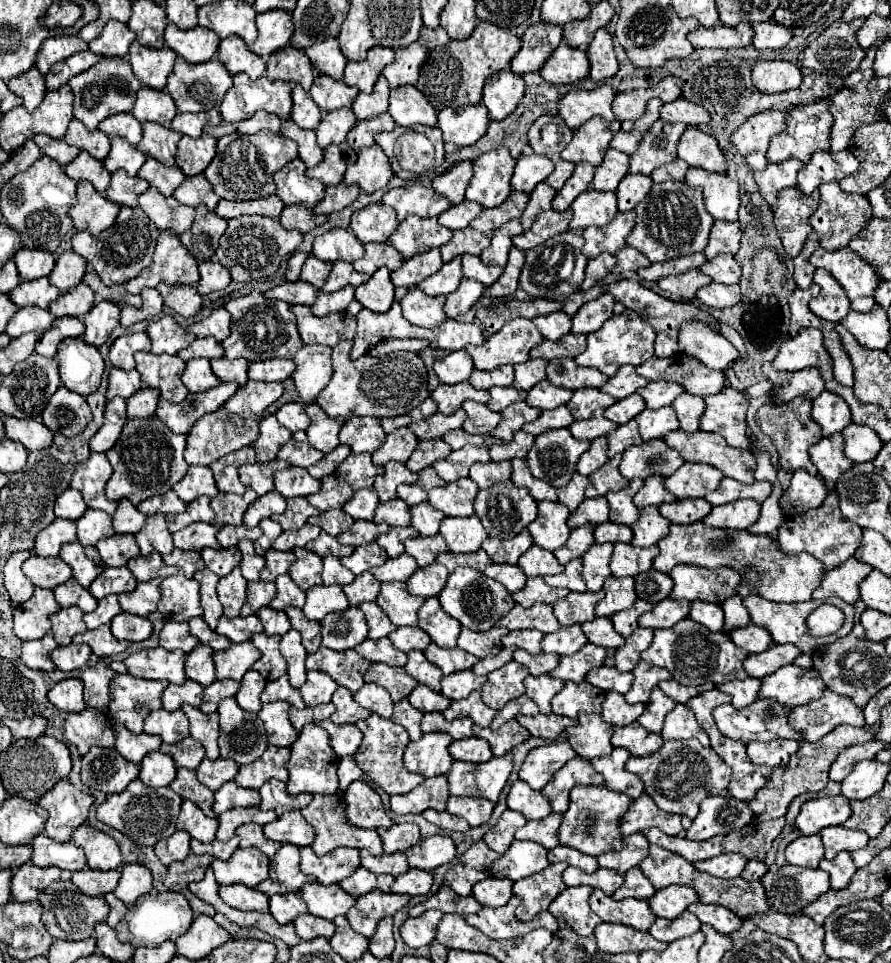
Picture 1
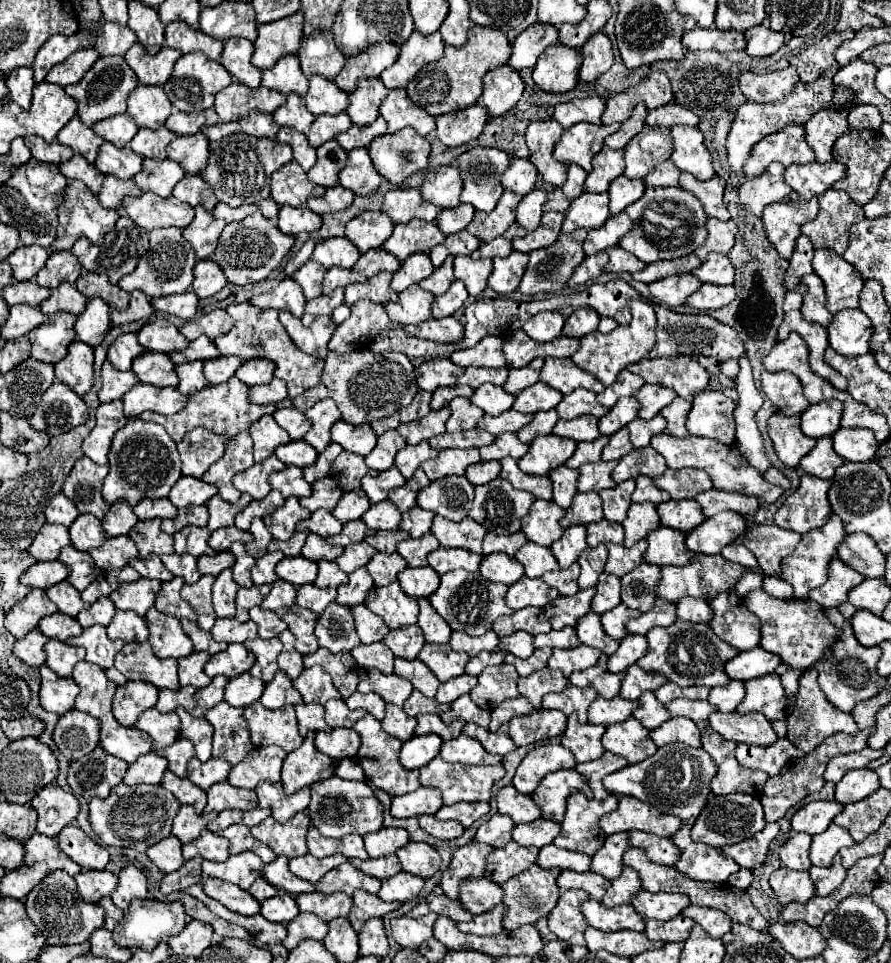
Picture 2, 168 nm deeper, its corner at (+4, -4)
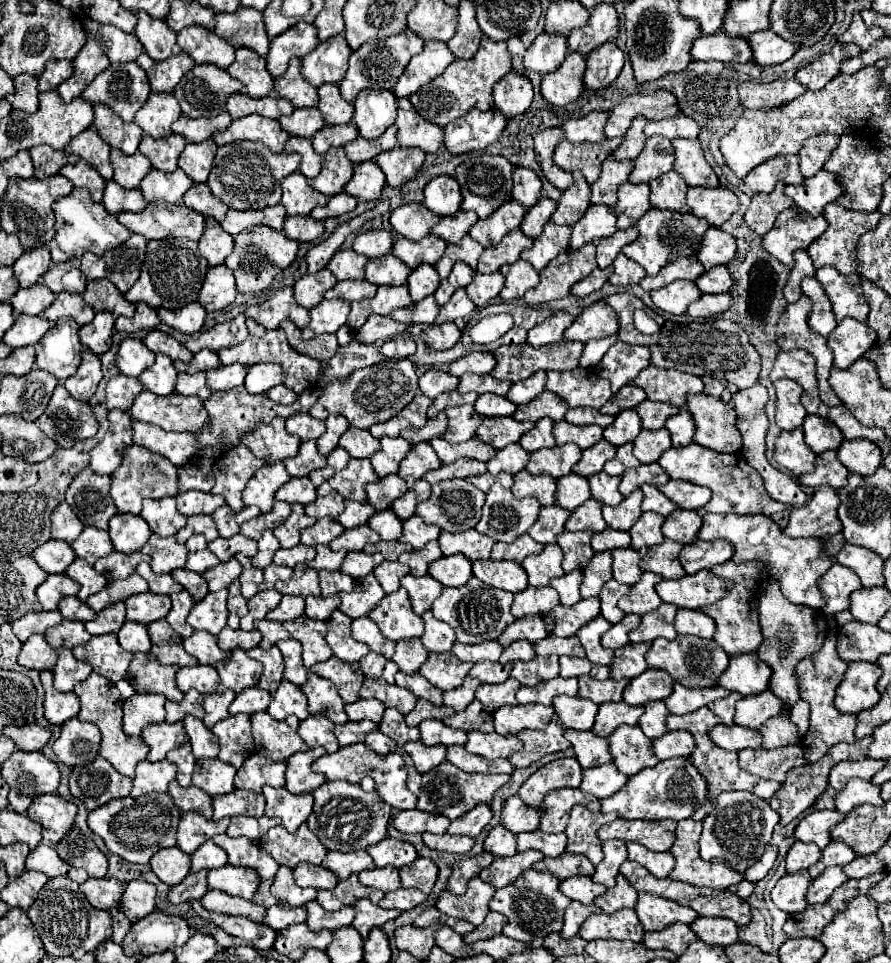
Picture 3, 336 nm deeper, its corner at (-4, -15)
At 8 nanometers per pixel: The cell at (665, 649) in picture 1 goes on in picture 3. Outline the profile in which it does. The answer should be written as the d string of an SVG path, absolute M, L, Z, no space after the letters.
M677 636L675 640L665 640L657 638L649 652L647 652L647 664L649 668L661 668L667 670L675 682L685 684L689 688L705 688L705 686L715 686L719 676L729 664L729 656L715 644L715 640L703 640L697 636Z

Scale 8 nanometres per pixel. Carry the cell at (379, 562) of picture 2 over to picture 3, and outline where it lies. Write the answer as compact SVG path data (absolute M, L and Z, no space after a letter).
M381 562L375 570L373 570L373 574L375 574L375 578L379 580L379 584L383 586L383 590L387 592L387 594L391 594L391 592L395 592L397 588L399 588L399 580L405 576L405 574L409 574L409 568L407 568L407 564L401 564L401 562Z

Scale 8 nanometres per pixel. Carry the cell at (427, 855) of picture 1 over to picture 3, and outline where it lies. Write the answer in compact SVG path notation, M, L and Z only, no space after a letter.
M417 858L413 864L401 870L401 886L403 888L419 888L429 894L437 880L437 866L429 858Z

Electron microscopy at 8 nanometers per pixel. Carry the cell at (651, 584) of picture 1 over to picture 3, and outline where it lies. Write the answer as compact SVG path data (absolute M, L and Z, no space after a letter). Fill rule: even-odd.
M643 572L641 580L637 584L633 584L631 590L629 590L629 594L619 600L619 608L623 612L637 612L639 616L655 610L661 604L661 598L655 592L655 584L661 582L661 580L663 578L659 574ZM627 608L651 608L651 610L627 610Z

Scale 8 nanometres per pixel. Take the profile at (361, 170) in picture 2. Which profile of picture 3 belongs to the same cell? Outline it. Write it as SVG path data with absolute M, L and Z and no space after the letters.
M371 160L371 162L355 164L355 174L345 184L343 192L347 192L349 196L353 196L357 200L379 200L383 184L385 184L385 174Z

